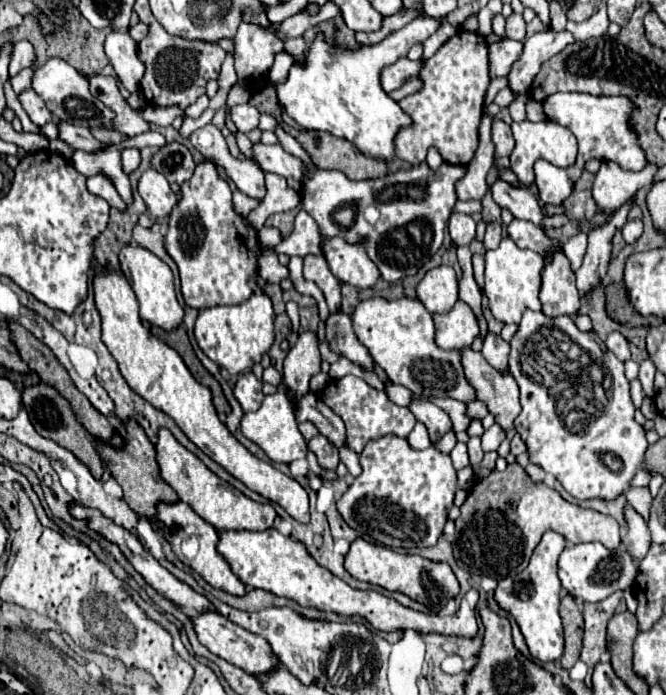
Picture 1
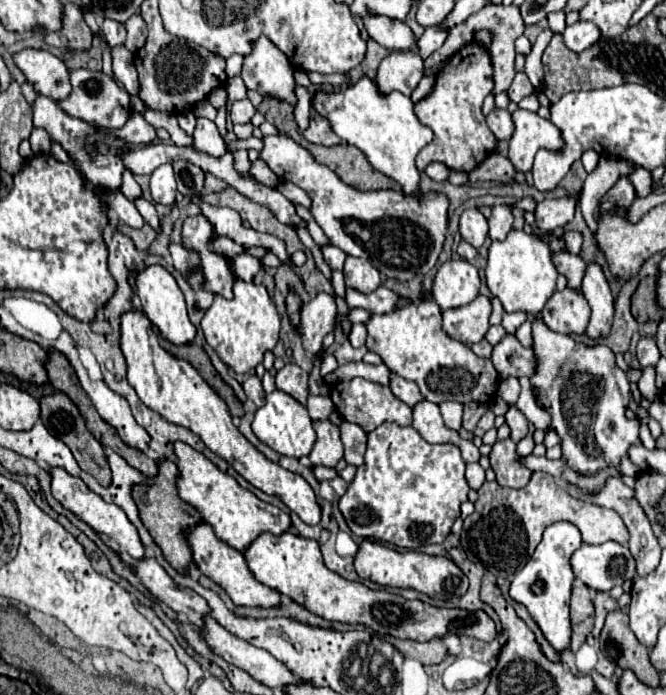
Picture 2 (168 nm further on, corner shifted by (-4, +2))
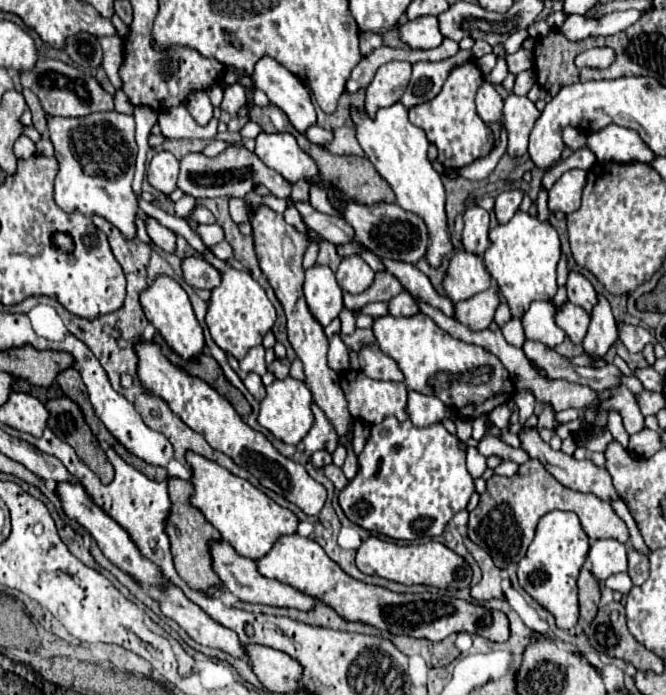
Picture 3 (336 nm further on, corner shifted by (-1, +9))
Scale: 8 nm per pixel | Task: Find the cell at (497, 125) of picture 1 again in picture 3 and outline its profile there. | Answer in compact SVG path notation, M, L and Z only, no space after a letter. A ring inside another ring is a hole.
M488 80L476 92L476 112L484 122L500 122L502 118L502 98Z

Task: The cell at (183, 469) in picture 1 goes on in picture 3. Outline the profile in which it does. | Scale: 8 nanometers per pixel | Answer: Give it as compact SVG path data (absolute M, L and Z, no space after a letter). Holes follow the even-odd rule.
M188 452L186 460L192 466L192 486L194 496L192 504L206 516L206 520L220 532L222 540L228 542L240 556L258 560L266 556L274 542L284 534L296 534L298 518L288 508L282 508L270 500L262 490L252 486L248 480L242 480L216 462L200 458L198 454Z

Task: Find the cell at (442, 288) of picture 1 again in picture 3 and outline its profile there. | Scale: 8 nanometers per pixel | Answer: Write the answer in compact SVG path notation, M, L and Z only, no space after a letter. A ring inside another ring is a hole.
M458 250L452 256L444 278L444 288L448 298L452 298L454 302L462 302L490 288L490 284L492 278L484 266L482 256L470 254L466 250Z

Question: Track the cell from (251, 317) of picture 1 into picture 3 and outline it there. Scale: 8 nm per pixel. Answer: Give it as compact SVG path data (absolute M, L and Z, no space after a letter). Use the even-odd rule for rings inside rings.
M138 200L140 204L140 210L146 212L150 218L154 218L158 224L162 224L164 228L168 228L170 232L174 232L176 236L182 236L192 248L196 248L210 264L214 264L220 272L222 272L222 284L218 288L212 290L212 298L208 302L208 314L206 314L206 324L208 324L208 330L214 338L214 342L228 354L232 354L234 358L242 360L246 356L246 352L258 344L262 344L262 338L264 334L274 326L274 320L276 320L276 310L272 306L272 302L268 300L264 288L246 272L246 270L234 270L232 266L228 266L226 262L218 260L206 246L204 242L194 234L194 230L190 228L188 220L180 220L168 212L164 212L162 208L150 204L150 202L144 202L144 200Z

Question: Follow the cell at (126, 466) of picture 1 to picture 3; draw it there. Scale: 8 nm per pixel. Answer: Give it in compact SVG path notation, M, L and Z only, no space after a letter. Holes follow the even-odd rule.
M168 478L168 492L172 498L172 518L168 518L168 536L174 554L174 566L180 578L192 588L202 594L208 594L212 588L222 588L220 578L212 570L212 556L210 546L212 542L220 540L218 530L204 518L204 514L190 504L190 496L194 494L194 486L180 478Z

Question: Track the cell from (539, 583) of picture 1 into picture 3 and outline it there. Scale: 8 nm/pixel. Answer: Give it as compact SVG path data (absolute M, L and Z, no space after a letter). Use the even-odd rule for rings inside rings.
M548 512L540 518L536 528L536 538L528 548L526 558L518 564L520 586L538 600L548 612L554 614L556 626L570 630L578 622L578 572L586 562L590 550L590 538L580 526L580 520L572 512Z

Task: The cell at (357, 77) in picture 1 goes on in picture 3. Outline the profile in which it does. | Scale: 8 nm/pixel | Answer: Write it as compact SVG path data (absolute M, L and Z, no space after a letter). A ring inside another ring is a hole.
M400 102L390 108L380 108L374 120L368 118L364 112L360 114L360 112L352 110L352 120L356 124L356 136L358 136L362 150L366 152L366 158L370 158L370 162L374 164L378 174L392 186L392 190L396 194L396 202L404 210L414 212L416 216L420 216L426 222L428 236L430 236L426 262L432 268L440 268L442 260L454 252L454 246L452 246L452 238L448 232L448 218L446 218L446 210L444 210L446 194L444 194L442 178L428 160L426 150L428 150L430 142L428 142L424 130L410 124L408 112L404 110L404 106Z

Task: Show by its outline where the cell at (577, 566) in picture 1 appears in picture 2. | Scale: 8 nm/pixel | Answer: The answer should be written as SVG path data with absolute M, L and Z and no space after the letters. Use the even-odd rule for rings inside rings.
M607 541L607 543L601 543L601 545L583 543L571 555L571 569L575 573L575 579L583 581L589 589L611 591L615 585L623 585L625 581L631 581L635 577L635 559L625 545L619 545L615 541Z

